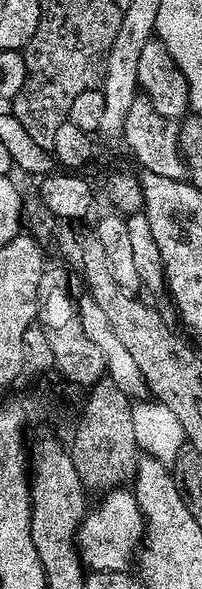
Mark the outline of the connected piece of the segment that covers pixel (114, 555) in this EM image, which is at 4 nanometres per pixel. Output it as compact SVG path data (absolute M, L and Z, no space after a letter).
M120 487L104 493L100 497L101 505L94 512L93 509L86 511L85 521L77 532L77 546L86 569L128 573L134 567L145 535L145 515L141 512L136 495L132 491L125 491L129 490Z

